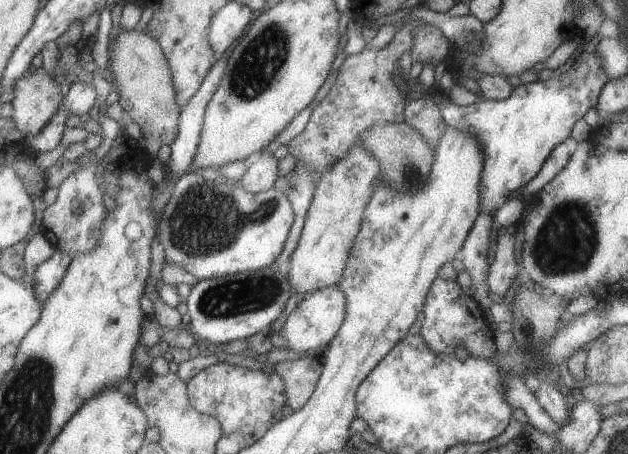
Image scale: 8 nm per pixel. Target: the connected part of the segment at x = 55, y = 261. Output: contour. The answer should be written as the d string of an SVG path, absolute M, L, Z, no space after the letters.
M57 249L50 258L42 262L34 272L34 290L38 300L44 303L46 298L54 292L54 288L62 282L66 275L73 255Z

